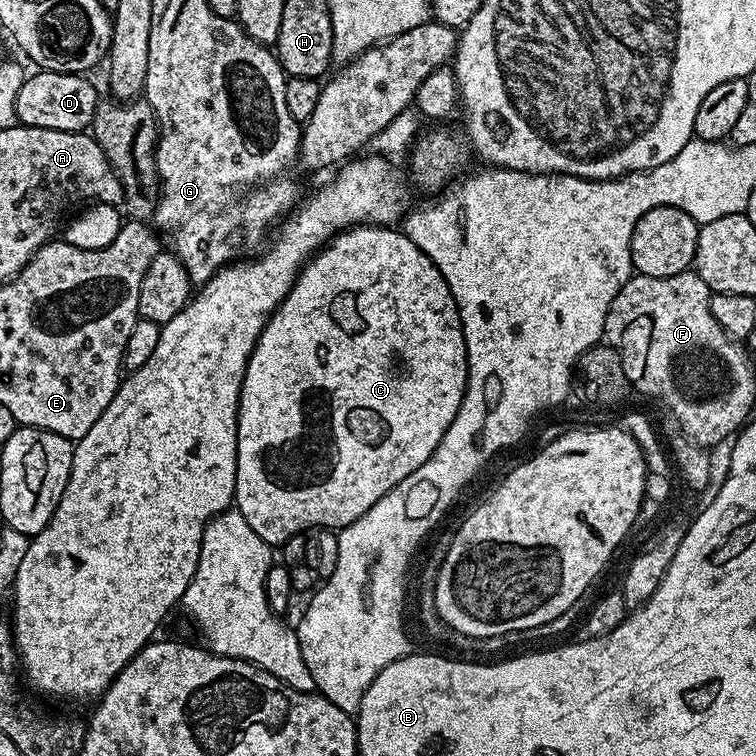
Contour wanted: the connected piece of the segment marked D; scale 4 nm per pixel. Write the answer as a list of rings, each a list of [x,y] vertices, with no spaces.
[[[36,70],[25,79],[16,99],[16,119],[25,128],[49,128],[63,132],[83,132],[91,125],[98,95],[89,77],[74,72]]]

